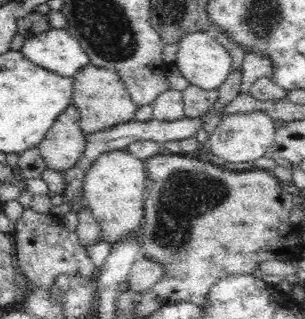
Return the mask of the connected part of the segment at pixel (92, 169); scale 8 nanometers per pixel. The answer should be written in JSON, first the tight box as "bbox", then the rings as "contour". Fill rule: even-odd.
{"bbox":[82,149,147,248],"contour":[[[125,149],[104,152],[89,167],[83,181],[82,196],[99,223],[100,242],[105,241],[112,248],[118,240],[131,233],[140,236],[144,215],[143,198],[146,197],[143,191],[147,178],[145,161],[135,158]]]}

